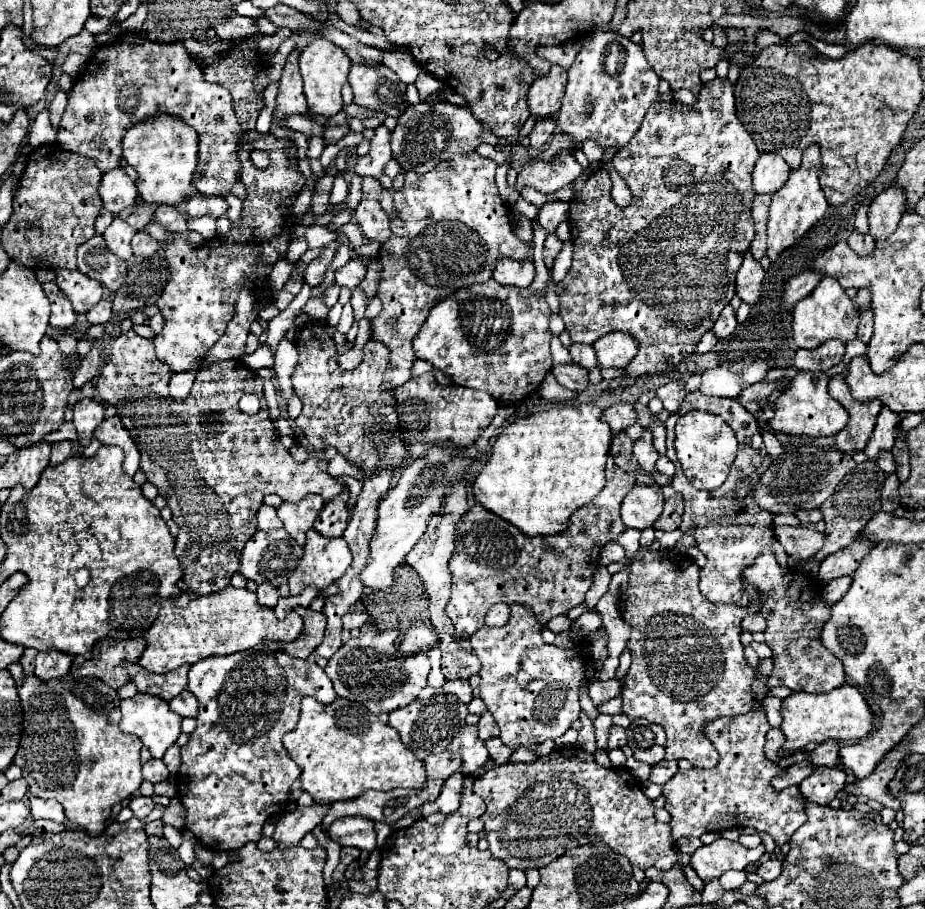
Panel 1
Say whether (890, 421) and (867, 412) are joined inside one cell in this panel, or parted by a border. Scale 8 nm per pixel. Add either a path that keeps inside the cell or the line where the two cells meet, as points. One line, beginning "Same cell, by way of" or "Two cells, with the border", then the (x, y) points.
Two cells, with the border (863, 451), (874, 432), (878, 415), (883, 406)

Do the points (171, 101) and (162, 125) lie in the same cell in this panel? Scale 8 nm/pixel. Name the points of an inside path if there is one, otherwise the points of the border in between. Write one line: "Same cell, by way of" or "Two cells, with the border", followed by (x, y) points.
Two cells, with the border (125, 137), (128, 129), (144, 122), (145, 118), (154, 118), (164, 114), (179, 117), (184, 123), (195, 129), (198, 134), (198, 143)

